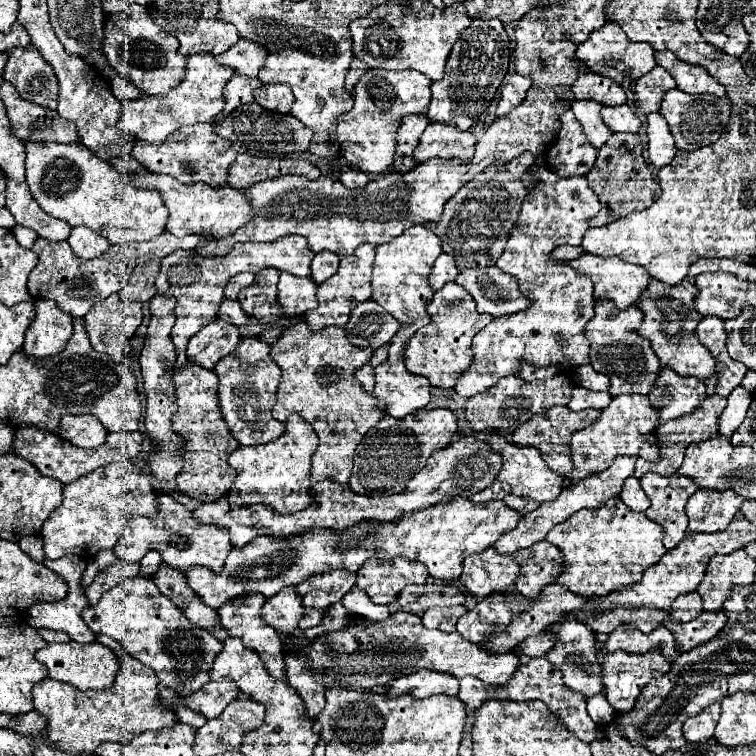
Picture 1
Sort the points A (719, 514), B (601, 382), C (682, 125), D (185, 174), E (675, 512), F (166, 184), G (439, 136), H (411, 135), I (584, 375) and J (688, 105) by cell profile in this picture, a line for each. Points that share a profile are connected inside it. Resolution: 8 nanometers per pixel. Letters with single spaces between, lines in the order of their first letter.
A
B I
C J
D
E
F
G
H

